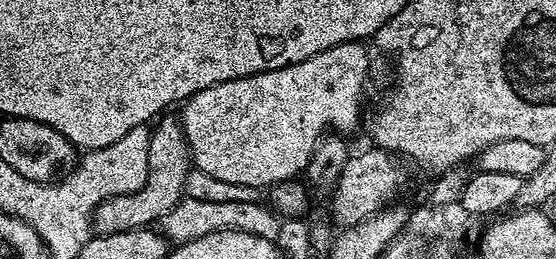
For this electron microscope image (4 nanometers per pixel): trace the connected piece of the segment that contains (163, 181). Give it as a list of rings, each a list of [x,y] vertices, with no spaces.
[[[171,115],[160,116],[157,124],[151,129],[149,175],[145,187],[141,187],[136,193],[117,195],[101,202],[96,207],[93,218],[93,229],[96,234],[113,235],[117,231],[154,226],[184,198],[187,192],[187,176],[193,168],[191,149],[187,146],[182,124],[176,118],[174,121],[167,116]]]

